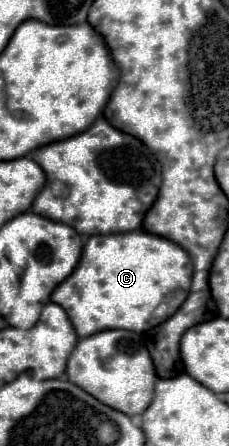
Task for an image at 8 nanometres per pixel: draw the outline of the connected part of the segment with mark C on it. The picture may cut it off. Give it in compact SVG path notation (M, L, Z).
M134 230L124 234L90 236L76 270L52 292L52 302L60 304L66 310L80 338L112 328L146 332L168 320L182 306L190 292L190 284L192 284L192 260L180 246L176 246L176 242L148 234L146 230Z

